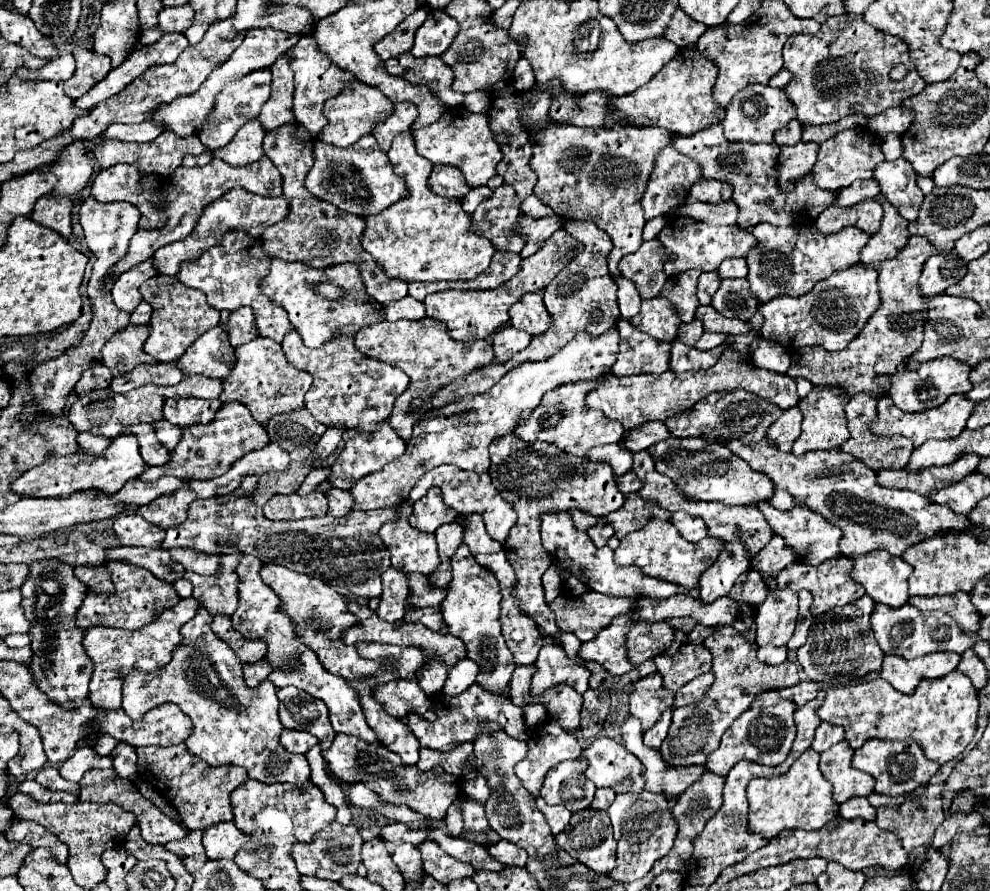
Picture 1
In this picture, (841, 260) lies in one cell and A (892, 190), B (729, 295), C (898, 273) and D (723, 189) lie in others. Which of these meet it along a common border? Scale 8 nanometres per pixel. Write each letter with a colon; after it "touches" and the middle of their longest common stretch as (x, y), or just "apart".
A: apart
B: touches (751, 292)
C: apart
D: apart

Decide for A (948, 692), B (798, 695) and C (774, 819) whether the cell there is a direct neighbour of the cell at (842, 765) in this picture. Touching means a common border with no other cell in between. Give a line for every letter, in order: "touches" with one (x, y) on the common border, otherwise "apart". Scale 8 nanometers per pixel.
A: touches (848, 743)
B: apart
C: touches (826, 780)

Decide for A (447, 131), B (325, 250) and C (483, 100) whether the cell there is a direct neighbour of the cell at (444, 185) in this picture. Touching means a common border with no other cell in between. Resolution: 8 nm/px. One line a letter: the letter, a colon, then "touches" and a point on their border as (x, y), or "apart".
A: touches (459, 169)
B: apart
C: apart

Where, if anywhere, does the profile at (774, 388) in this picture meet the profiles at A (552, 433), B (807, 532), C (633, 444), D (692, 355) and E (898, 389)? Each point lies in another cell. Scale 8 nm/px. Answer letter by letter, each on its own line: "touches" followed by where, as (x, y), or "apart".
A: touches (601, 411)
B: apart
C: touches (645, 422)
D: touches (699, 369)
E: apart

